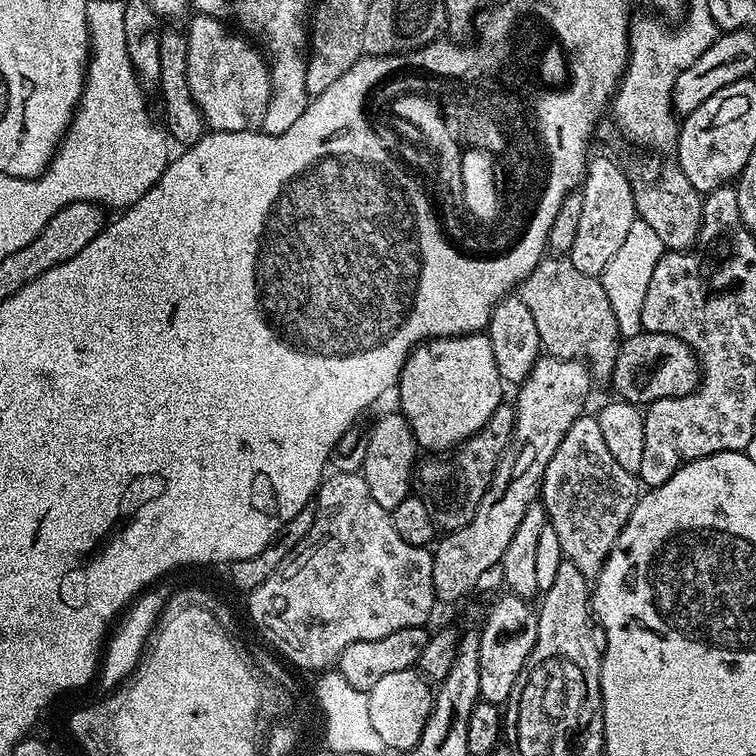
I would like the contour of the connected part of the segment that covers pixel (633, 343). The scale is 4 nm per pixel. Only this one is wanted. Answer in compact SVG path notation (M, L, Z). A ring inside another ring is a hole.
M637 331L637 336L629 335L620 345L620 353L614 362L610 387L616 391L619 399L637 406L647 406L662 398L678 398L696 391L700 385L700 359L686 342L674 338L670 334Z

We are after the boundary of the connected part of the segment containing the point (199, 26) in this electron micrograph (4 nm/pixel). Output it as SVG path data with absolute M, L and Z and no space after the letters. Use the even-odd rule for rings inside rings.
M212 14L196 16L189 22L186 27L186 82L190 82L190 94L211 131L252 134L264 126L268 97L272 95L270 68L266 62L258 62L258 58L248 60L253 45L227 32L223 26Z

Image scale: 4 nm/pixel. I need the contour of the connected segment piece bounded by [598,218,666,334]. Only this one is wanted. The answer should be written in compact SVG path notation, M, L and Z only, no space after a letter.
M637 218L634 226L626 234L622 247L614 258L610 258L610 266L598 279L600 285L606 290L606 298L610 298L610 306L614 310L614 318L618 322L621 334L629 331L628 324L639 325L642 318L642 302L646 298L646 286L650 286L650 277L654 274L654 266L664 257L666 249L662 238L646 222Z

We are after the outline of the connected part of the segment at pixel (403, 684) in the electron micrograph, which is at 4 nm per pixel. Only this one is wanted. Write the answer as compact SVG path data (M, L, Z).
M408 669L386 674L368 692L370 722L389 751L398 750L402 754L417 744L434 699L431 687L428 687L429 683L419 671Z

